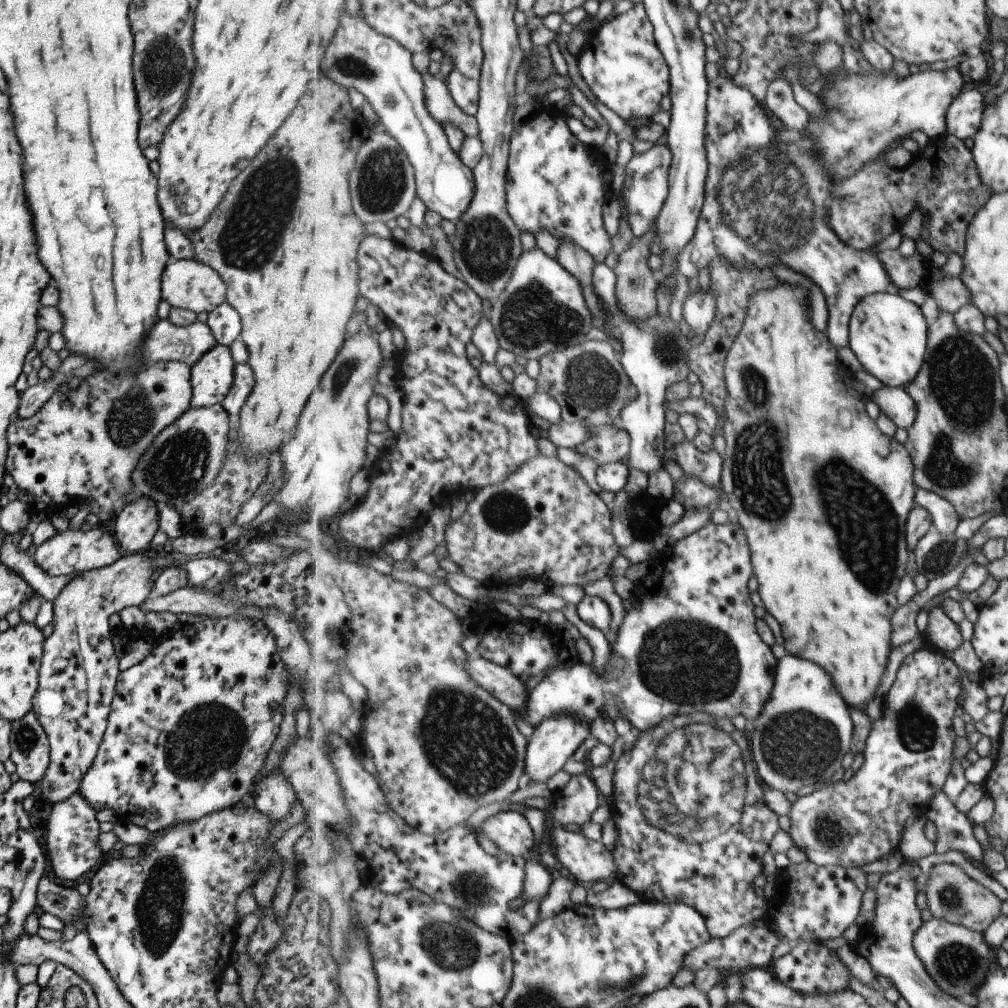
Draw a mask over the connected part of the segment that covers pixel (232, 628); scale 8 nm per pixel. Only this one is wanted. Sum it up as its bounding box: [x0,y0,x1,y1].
[78,616,290,833]

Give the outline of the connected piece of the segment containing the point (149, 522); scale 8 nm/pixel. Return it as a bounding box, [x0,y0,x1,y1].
[113,495,158,554]

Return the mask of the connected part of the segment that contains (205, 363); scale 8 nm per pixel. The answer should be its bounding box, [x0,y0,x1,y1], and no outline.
[190,343,234,407]

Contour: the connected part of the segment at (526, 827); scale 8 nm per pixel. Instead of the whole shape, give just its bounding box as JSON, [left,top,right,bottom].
[481,811,535,856]

